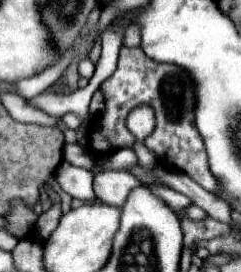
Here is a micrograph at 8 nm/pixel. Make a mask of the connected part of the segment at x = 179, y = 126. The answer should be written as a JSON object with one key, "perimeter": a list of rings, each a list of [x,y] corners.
{"perimeter":[[[121,47],[115,73],[109,79],[105,79],[99,89],[105,95],[107,111],[101,117],[93,119],[91,127],[89,127],[91,129],[89,143],[95,153],[111,153],[121,147],[131,147],[135,143],[135,137],[127,129],[125,119],[135,107],[149,105],[155,111],[155,129],[145,139],[145,145],[159,157],[159,165],[167,165],[167,167],[187,173],[191,179],[195,179],[207,191],[217,189],[215,187],[217,181],[211,175],[209,165],[207,165],[207,153],[205,153],[203,139],[201,139],[199,131],[195,129],[193,83],[183,69],[149,59],[141,51],[141,47],[135,47],[135,49]]]}

